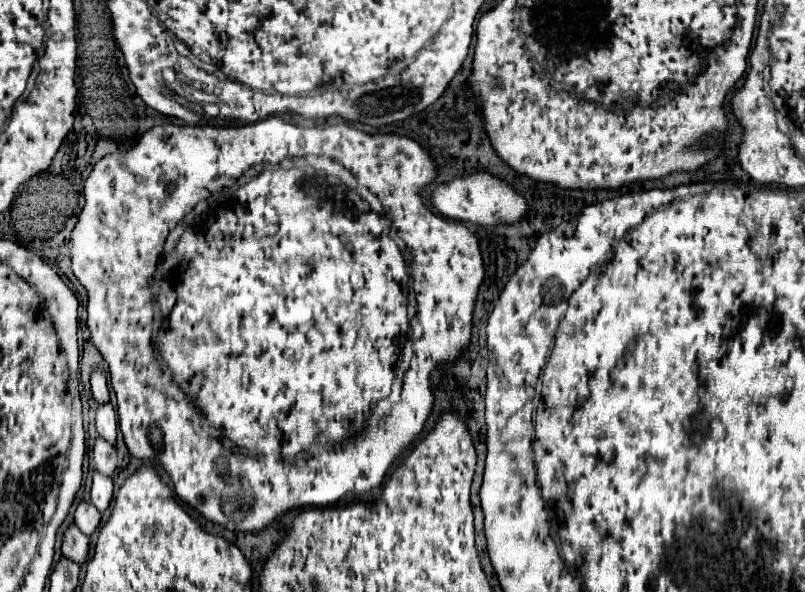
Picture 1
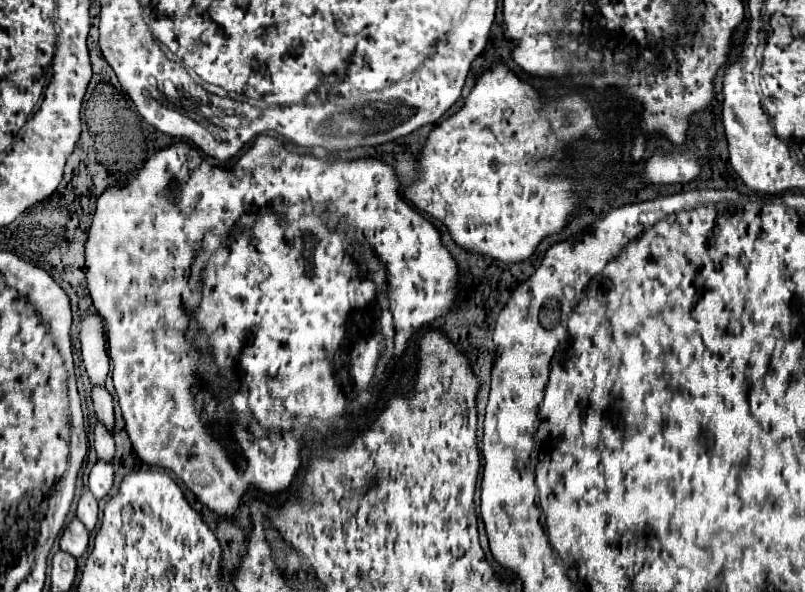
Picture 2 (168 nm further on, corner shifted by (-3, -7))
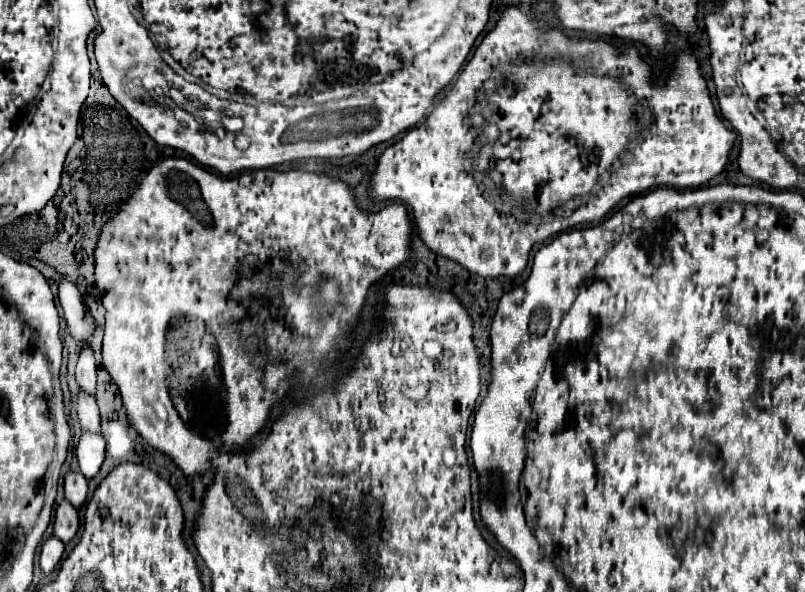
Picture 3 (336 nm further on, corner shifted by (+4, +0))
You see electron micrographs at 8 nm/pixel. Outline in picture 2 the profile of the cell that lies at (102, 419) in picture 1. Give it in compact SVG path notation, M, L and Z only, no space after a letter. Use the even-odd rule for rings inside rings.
M94 386L92 404L98 420L112 432L114 430L114 400L104 386Z

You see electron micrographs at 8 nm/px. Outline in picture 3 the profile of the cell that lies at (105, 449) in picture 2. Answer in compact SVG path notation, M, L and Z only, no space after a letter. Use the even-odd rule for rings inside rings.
M83 389L77 395L77 417L81 421L81 427L91 431L91 433L99 433L101 431L101 417L99 417L99 409L95 403L93 395L87 395Z

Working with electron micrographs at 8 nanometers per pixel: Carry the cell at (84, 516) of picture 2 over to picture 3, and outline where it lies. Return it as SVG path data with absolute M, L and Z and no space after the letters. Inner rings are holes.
M79 471L67 473L63 487L65 487L65 499L79 509L87 497L87 479Z

